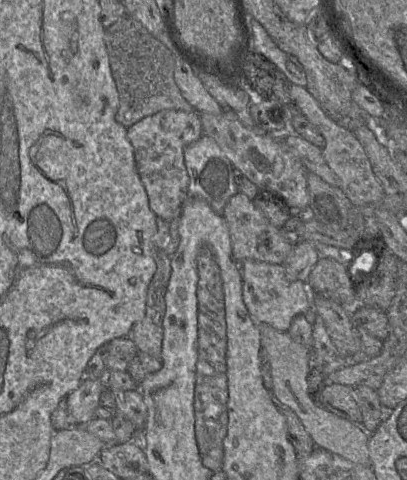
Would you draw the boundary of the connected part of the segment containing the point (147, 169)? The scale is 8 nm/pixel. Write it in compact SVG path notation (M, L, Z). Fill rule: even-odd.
M172 109L161 110L142 118L127 128L127 138L133 147L136 167L147 192L150 209L156 216L168 222L174 217L180 216L182 205L188 199L189 176L184 162L184 150L202 135L200 114L195 110L190 112Z

